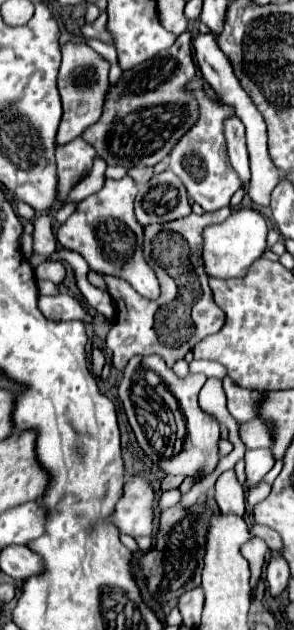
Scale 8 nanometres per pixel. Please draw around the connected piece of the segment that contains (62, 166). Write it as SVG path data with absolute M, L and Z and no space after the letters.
M79 137L67 145L59 145L55 149L55 159L57 159L57 173L59 173L55 203L61 203L55 213L55 219L59 223L65 223L69 215L75 211L75 203L67 203L69 193L91 171L95 149Z

